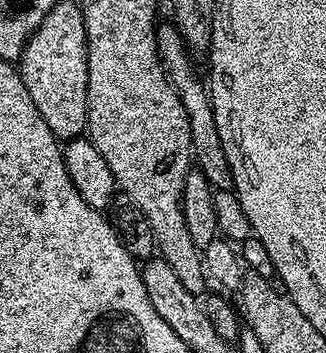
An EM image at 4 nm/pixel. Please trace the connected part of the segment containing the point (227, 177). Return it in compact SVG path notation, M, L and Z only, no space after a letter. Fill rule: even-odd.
M162 22L157 29L157 52L161 55L161 62L165 64L165 71L169 74L169 80L179 93L183 101L183 109L187 109L187 117L191 125L191 152L192 162L196 170L207 177L209 184L213 186L214 192L227 193L233 191L233 174L231 165L227 165L227 153L223 153L223 141L219 141L219 129L215 129L215 113L213 112L213 100L210 99L206 84L197 76L193 68L194 56L188 47L185 46L183 37L177 32L172 22Z

